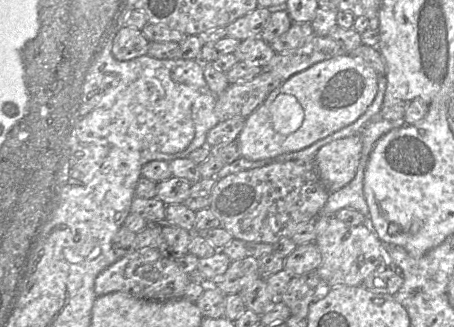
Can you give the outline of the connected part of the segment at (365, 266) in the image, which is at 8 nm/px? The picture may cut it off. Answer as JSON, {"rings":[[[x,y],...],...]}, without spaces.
{"rings":[[[319,214],[314,220],[316,229],[315,243],[322,261],[316,269],[322,283],[330,287],[342,285],[361,285],[363,280],[379,268],[389,267],[393,261],[383,242],[374,233],[367,221],[358,226],[349,226],[338,220],[335,215]]]}

